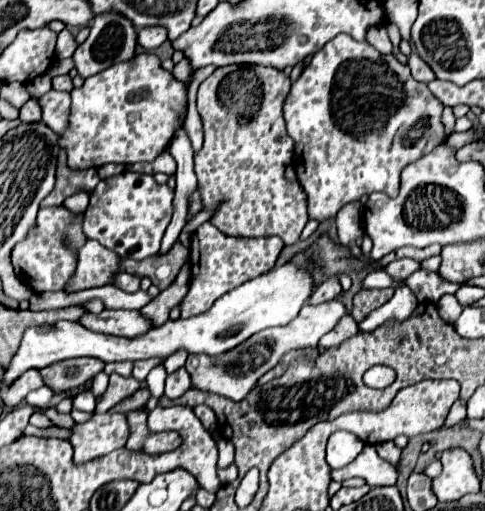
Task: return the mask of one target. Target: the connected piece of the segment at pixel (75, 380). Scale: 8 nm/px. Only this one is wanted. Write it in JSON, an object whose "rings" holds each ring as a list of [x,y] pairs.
{"rings":[[[76,358],[46,366],[40,370],[40,376],[48,388],[54,388],[54,392],[66,392],[86,384],[102,370],[104,364],[96,358]]]}

